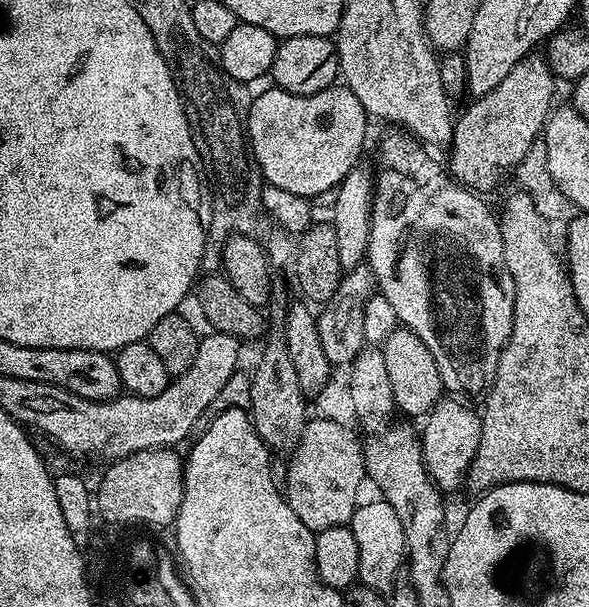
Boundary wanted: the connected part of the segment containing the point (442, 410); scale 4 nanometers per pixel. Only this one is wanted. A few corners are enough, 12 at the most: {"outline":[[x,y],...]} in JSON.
{"outline":[[442,399],[420,430],[425,470],[442,494],[465,485],[481,419]]}

